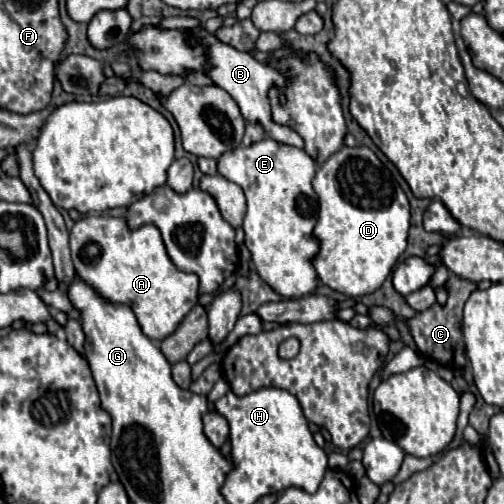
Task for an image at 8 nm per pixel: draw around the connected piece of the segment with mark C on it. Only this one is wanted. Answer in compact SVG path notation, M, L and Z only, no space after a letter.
M450 276L446 282L446 290L448 290L446 304L434 302L428 310L418 312L416 316L406 320L408 330L414 338L420 354L426 360L436 362L438 366L444 366L450 370L462 370L466 366L468 358L466 358L466 348L464 348L464 338L462 338L462 308L474 288L476 288L476 284L472 284L468 280L460 280L458 276Z

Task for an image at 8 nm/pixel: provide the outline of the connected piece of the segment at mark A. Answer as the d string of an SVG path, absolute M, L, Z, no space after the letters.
M110 214L84 216L70 230L70 250L78 276L84 282L88 282L108 302L130 306L138 318L142 332L152 340L162 340L170 336L176 330L176 326L182 322L182 318L198 302L198 276L186 274L172 264L166 246L162 242L160 230L154 224L144 224L136 230L130 230L126 218L116 218Z

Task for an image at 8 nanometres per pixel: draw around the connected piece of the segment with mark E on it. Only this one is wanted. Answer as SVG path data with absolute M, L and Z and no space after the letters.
M264 138L254 142L252 146L238 146L234 150L224 152L218 158L218 174L238 184L244 190L248 212L244 218L244 244L252 254L252 262L256 266L258 276L270 284L280 296L300 298L304 294L314 292L316 288L316 270L310 258L318 252L316 238L312 236L314 224L318 220L318 196L312 188L312 178L316 174L316 162L304 152L288 144L280 144L272 138Z

